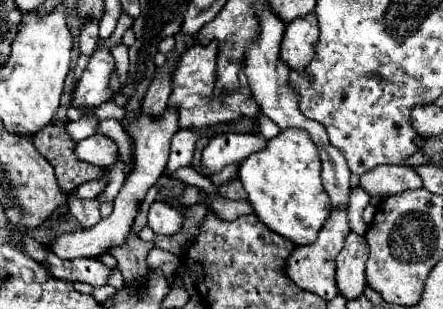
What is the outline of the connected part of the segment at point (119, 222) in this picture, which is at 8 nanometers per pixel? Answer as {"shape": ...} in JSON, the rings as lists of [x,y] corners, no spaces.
{"shape":[[[167,109],[163,113],[161,119],[149,119],[145,115],[141,115],[137,121],[133,121],[131,125],[127,125],[127,131],[133,137],[135,143],[135,165],[121,189],[121,193],[115,199],[113,205],[113,213],[107,219],[101,219],[93,229],[79,229],[75,233],[67,233],[59,239],[55,239],[51,243],[51,251],[61,257],[61,259],[77,259],[77,257],[97,257],[107,253],[107,249],[121,245],[129,233],[129,225],[133,223],[133,217],[137,215],[137,205],[139,201],[145,197],[147,189],[151,185],[157,183],[157,179],[163,175],[167,159],[169,159],[169,145],[171,145],[171,137],[179,131],[177,125],[177,111],[175,109]]]}

